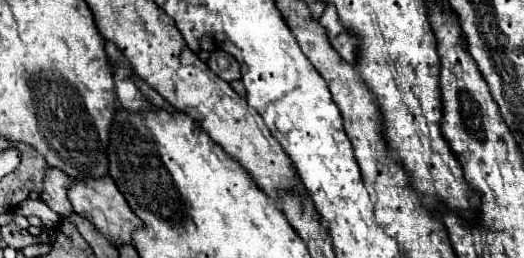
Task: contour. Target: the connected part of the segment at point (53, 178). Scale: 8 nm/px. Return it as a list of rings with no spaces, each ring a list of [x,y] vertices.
[[[46,167],[46,179],[44,179],[44,189],[40,197],[60,217],[68,217],[72,213],[72,205],[66,197],[66,189],[70,185],[72,185],[72,179],[64,171],[58,171],[56,167]]]

